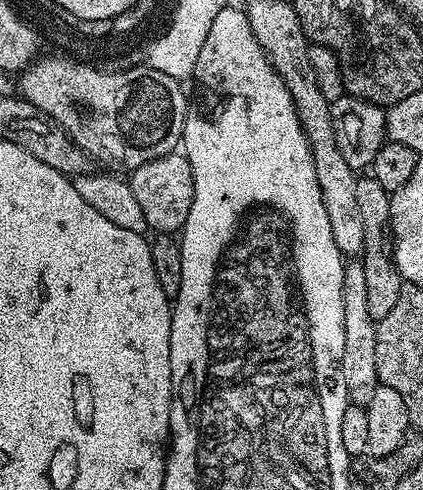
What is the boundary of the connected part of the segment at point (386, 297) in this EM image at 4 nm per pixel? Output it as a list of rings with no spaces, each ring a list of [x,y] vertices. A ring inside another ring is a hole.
[[[362,175],[356,183],[356,200],[360,207],[360,216],[364,222],[364,247],[360,264],[364,271],[364,284],[368,294],[368,315],[372,315],[375,323],[384,319],[392,306],[396,304],[396,298],[404,284],[400,271],[394,262],[394,242],[390,232],[390,199],[391,194],[376,183],[373,175]]]

